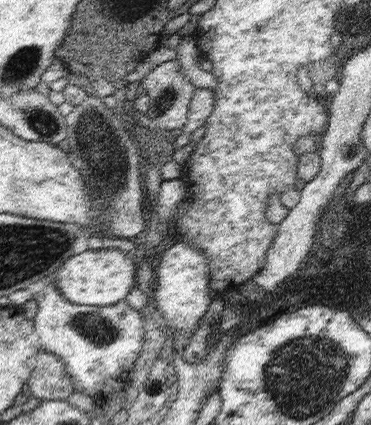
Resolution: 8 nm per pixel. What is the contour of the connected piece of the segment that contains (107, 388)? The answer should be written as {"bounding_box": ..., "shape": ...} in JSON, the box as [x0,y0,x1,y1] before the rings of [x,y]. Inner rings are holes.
{"bounding_box":[32,282,144,405],"shape":[[[55,282],[36,293],[34,300],[38,303],[38,313],[32,322],[40,338],[41,348],[64,362],[74,393],[89,394],[93,405],[102,405],[106,400],[110,400],[110,394],[128,386],[130,370],[142,352],[144,320],[140,311],[131,308],[125,299],[106,307],[74,304],[62,296]]]}

